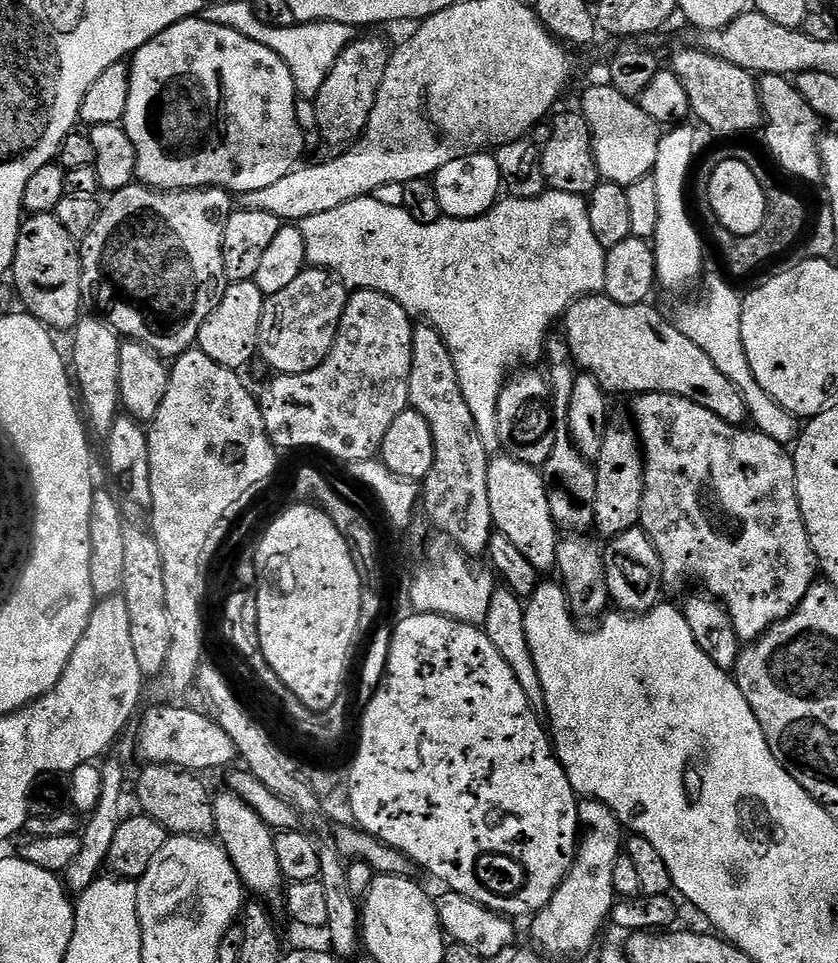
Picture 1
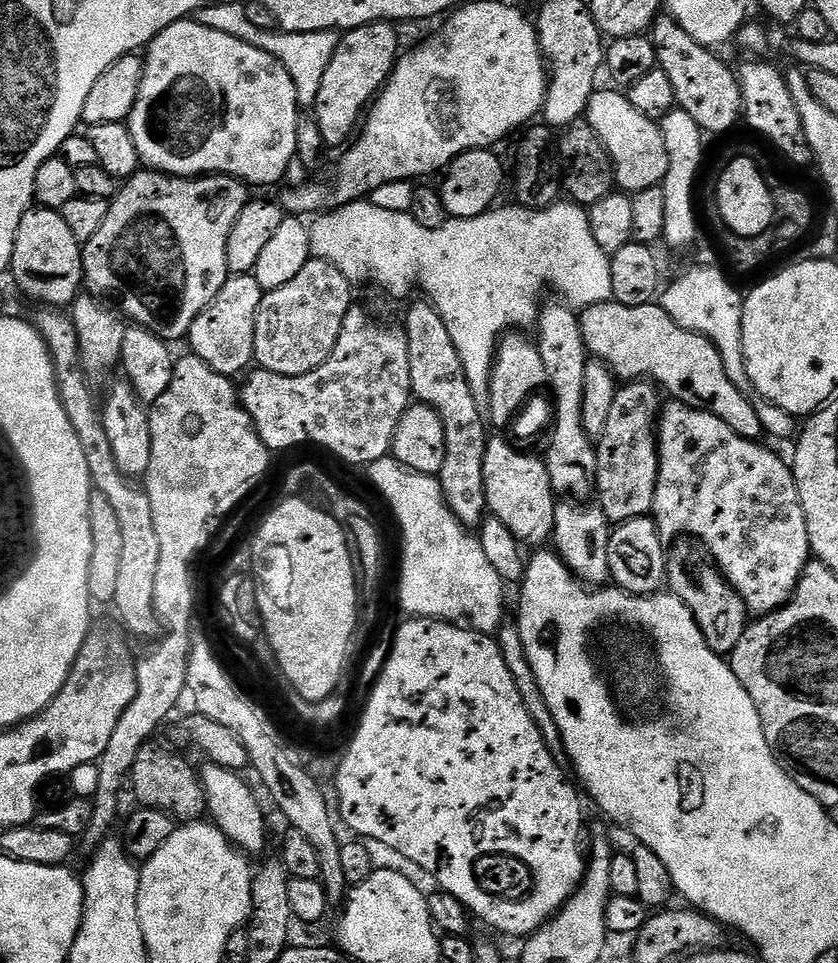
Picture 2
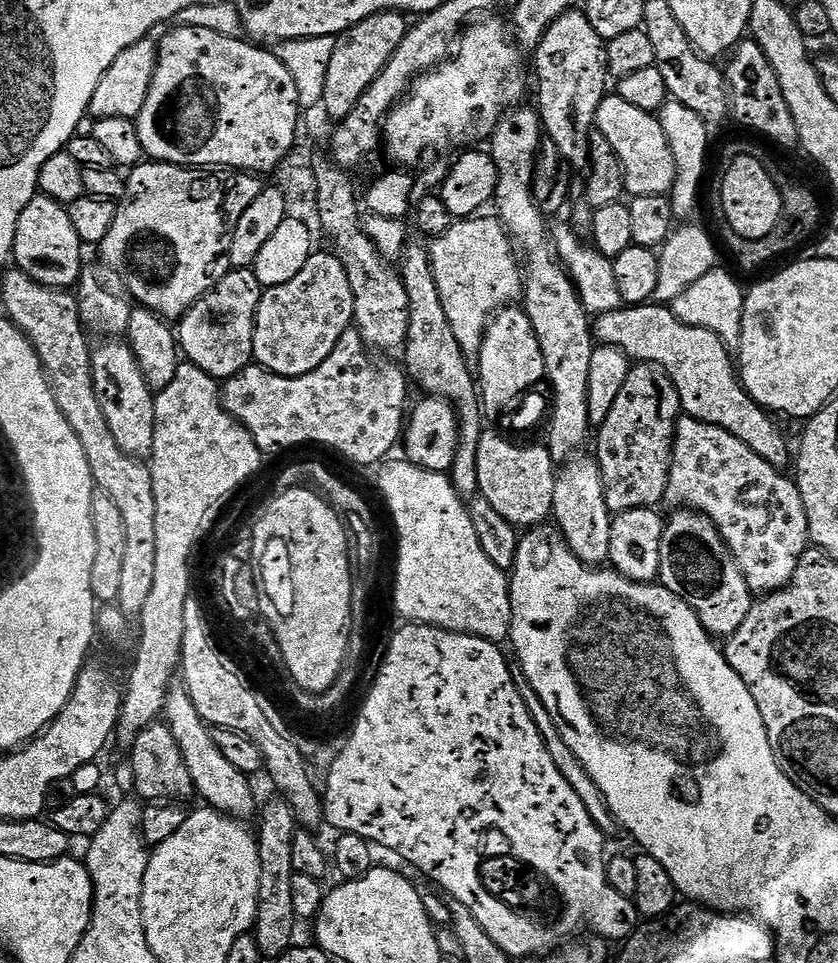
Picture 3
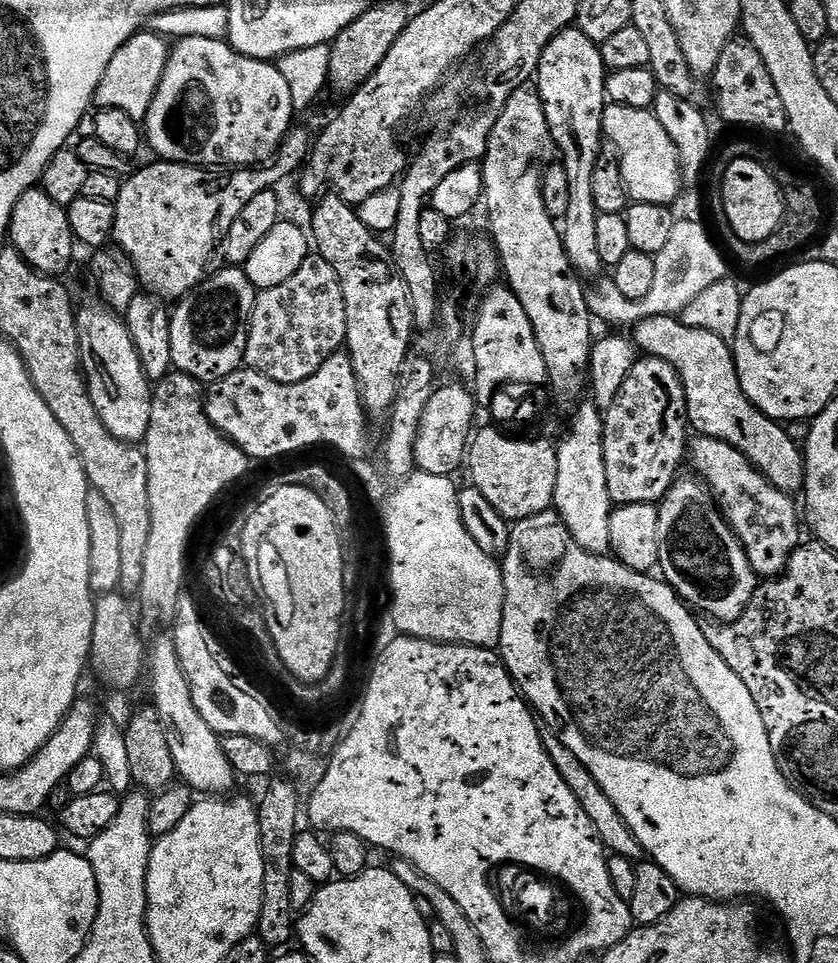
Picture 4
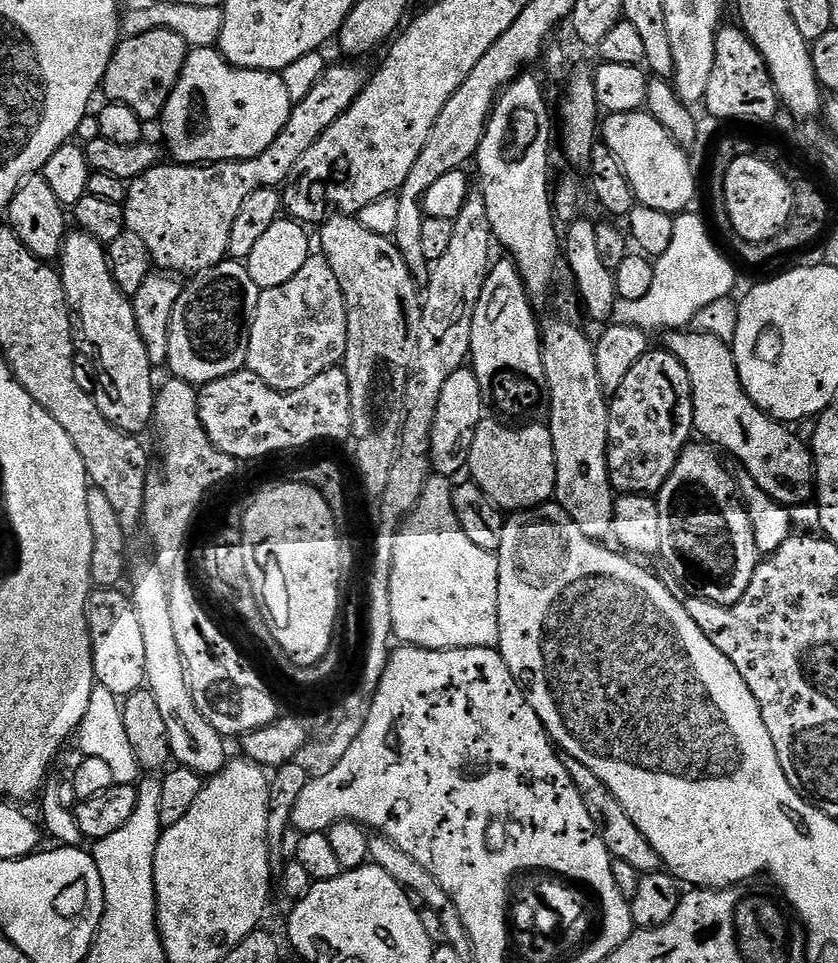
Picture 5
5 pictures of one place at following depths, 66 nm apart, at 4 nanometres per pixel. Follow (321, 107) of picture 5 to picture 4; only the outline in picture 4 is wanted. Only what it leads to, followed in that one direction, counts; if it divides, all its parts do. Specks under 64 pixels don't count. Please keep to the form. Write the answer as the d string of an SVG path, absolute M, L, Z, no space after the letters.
M296 126L289 131L276 155L263 166L229 168L155 162L156 164L148 164L137 172L135 169L120 185L120 193L115 202L116 217L112 240L115 247L120 248L128 256L132 269L136 272L136 279L140 281L141 289L145 293L160 297L165 302L179 302L194 291L209 275L213 267L212 259L221 255L226 234L230 234L230 225L234 218L238 218L238 213L256 195L275 189L277 187L275 184L279 180L292 175L295 177L303 169L313 143L313 133L310 134L306 129Z

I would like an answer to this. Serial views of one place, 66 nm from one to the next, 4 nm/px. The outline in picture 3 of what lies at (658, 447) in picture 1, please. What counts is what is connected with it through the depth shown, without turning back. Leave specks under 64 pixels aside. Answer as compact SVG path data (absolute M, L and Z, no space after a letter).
M681 415L676 422L676 437L672 439L672 461L663 503L669 504L672 510L689 508L709 516L722 534L726 546L734 554L752 593L769 594L779 591L792 581L802 554L810 546L802 494L795 479L784 474L781 469L766 462L766 458L754 454L754 450L750 450L746 442L734 438L734 434L695 420L692 416Z

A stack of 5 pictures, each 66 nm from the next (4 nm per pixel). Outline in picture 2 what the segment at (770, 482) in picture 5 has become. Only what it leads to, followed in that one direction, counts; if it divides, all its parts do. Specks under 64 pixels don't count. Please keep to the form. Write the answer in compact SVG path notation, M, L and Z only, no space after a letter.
M609 302L606 304L592 305L589 308L583 309L579 313L579 317L580 325L582 326L582 338L584 339L584 345L588 348L589 357L604 361L611 368L612 375L616 377L617 381L631 382L650 378L651 383L659 386L667 395L669 392L672 395L669 397L673 401L714 414L714 418L722 418L722 422L726 422L726 426L730 426L730 430L734 430L734 434L738 434L742 438L759 441L765 435L764 427L762 426L762 422L758 422L758 414L754 410L751 399L742 390L738 390L738 386L734 386L734 382L730 382L730 378L722 366L722 354L718 354L718 350L706 338L702 338L690 330L682 330L682 326L678 326L678 322L674 322L674 318L670 318L670 314L666 314L666 310L662 310L659 303L653 302L651 304L643 304L642 306L622 306L615 302Z

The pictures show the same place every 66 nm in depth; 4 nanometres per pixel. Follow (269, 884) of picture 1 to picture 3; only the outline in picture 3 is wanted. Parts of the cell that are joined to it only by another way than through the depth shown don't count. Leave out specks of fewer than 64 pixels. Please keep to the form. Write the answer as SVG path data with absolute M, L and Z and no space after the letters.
M182 686L168 689L168 697L164 703L163 719L174 734L174 742L180 747L182 758L186 762L186 770L190 770L192 786L197 797L201 796L203 803L220 812L223 816L233 817L241 822L247 821L248 815L258 808L256 796L252 793L249 777L242 770L230 766L226 756L218 750L212 738L212 728L205 724L204 719L194 710L194 702L190 702L190 694Z

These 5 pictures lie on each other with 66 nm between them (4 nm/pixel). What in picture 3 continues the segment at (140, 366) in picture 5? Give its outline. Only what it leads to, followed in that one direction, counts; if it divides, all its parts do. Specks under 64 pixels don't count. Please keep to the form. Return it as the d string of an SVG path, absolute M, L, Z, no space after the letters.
M108 338L100 343L104 344L92 348L92 381L102 414L106 414L106 423L110 425L110 434L114 434L114 442L118 442L127 456L151 457L156 397L142 378L140 367L127 343L116 338Z

